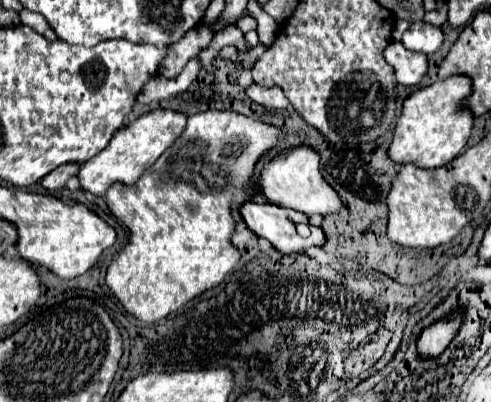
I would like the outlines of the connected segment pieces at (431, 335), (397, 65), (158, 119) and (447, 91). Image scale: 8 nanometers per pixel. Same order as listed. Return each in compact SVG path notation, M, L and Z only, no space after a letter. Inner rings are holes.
M458 305L452 313L424 327L416 337L418 359L436 359L458 335L462 323L464 323L464 307Z
M392 41L386 47L384 59L396 69L396 81L402 85L420 83L428 69L428 57L424 53L406 49L400 41Z
M154 109L140 115L136 121L128 123L126 127L118 129L110 139L110 143L102 149L102 153L98 153L98 157L92 157L82 165L78 173L82 189L102 197L108 185L112 185L114 181L134 183L180 137L180 133L186 127L186 121L188 121L186 113L172 109Z
M452 75L414 91L402 105L402 115L396 123L394 139L388 149L390 159L396 163L414 163L424 169L434 169L458 157L474 125L474 113L466 107L466 97L470 97L470 93L472 79L468 75Z

